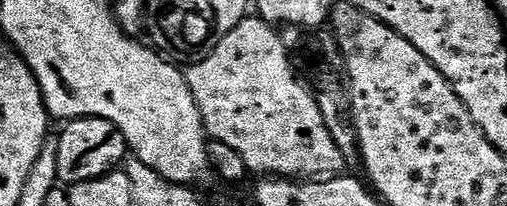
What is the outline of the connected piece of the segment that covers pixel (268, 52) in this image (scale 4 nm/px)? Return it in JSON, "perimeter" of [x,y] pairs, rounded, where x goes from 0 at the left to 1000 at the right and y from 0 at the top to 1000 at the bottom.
{"perimeter":[[[485,83],[398,301],[369,330],[375,451],[394,534],[402,631],[420,680],[462,723],[477,762],[491,835],[513,859],[566,859],[586,879],[615,879],[625,859],[663,859],[682,796],[613,437],[588,379],[554,155],[511,83]]]}

